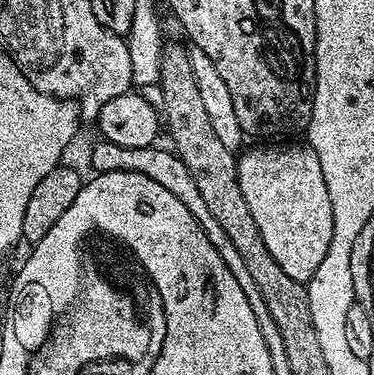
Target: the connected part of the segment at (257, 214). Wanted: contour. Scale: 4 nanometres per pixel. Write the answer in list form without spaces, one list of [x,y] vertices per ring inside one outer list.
[[[268,142],[265,148],[241,151],[236,173],[250,214],[254,222],[258,222],[258,234],[262,234],[262,242],[266,242],[266,250],[274,254],[274,262],[278,262],[294,282],[307,285],[322,258],[326,258],[325,251],[330,250],[334,226],[330,190],[324,189],[322,166],[307,143],[296,143],[300,142],[279,148],[276,145],[279,143]]]

